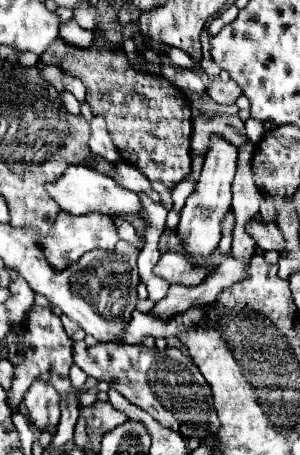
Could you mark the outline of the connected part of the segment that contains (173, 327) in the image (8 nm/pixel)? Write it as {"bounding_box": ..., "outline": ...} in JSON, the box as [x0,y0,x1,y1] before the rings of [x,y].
{"bounding_box":[127,308,203,344],"outline":[[[193,308],[185,314],[179,314],[175,318],[171,318],[169,322],[157,320],[151,314],[141,314],[135,310],[135,316],[131,320],[131,324],[127,326],[127,344],[141,344],[141,340],[145,336],[153,336],[153,338],[169,338],[169,336],[177,336],[179,330],[183,328],[191,328],[191,324],[203,324],[203,312],[201,308]]]}

